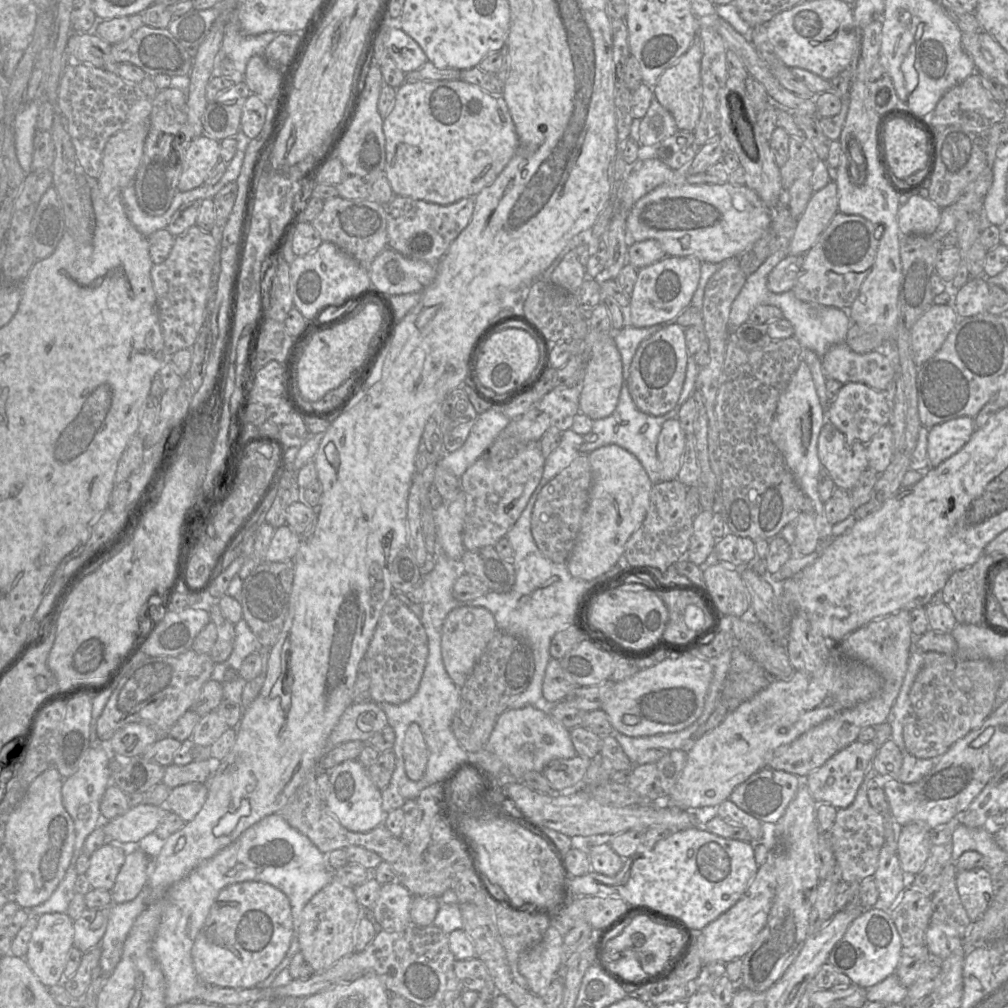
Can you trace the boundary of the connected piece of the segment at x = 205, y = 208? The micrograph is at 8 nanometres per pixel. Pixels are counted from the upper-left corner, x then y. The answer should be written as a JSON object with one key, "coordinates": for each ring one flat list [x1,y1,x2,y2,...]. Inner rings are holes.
{"coordinates":[[236,181,227,183,212,199,204,199,200,203,196,226,205,232,213,230,217,225,224,228,237,197]]}

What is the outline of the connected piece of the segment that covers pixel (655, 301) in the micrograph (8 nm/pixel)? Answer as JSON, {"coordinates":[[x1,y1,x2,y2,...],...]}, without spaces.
{"coordinates":[[666,256,638,270,628,308,623,308,624,325,650,327,677,317,691,305,697,289,702,262,694,257]]}

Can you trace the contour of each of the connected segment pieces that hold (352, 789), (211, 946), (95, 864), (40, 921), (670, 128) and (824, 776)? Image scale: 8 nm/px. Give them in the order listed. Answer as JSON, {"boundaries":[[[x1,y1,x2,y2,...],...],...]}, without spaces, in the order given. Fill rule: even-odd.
{"boundaries":[[[358,760,344,761,329,772,329,793,325,803,339,823,352,832,368,832,380,826,383,824,385,815,387,814,382,809,381,790,373,784,366,772,366,768]],[[261,881,224,887,192,946,195,972,204,985,247,989,258,986,284,959,294,933,289,898]],[[106,843,89,856,85,875,92,889,110,891,125,861,126,851,121,845]],[[66,913,37,917,25,961,46,987,63,982,68,953,74,947,73,940,73,920]],[[654,96,642,119,634,119,632,136,642,146,653,146,678,131,671,113]],[[856,740,835,753,818,769,808,774,803,782,813,799,818,804,830,804,837,809,848,807,854,801,867,772,872,770,872,762,877,749,873,741,860,742]]]}

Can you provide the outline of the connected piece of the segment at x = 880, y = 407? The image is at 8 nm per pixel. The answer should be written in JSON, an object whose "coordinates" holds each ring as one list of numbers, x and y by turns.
{"coordinates":[[849,382,840,388,834,401,826,410,826,422,833,424,848,438,867,444,886,425,889,425,890,409,883,392,864,383]]}

